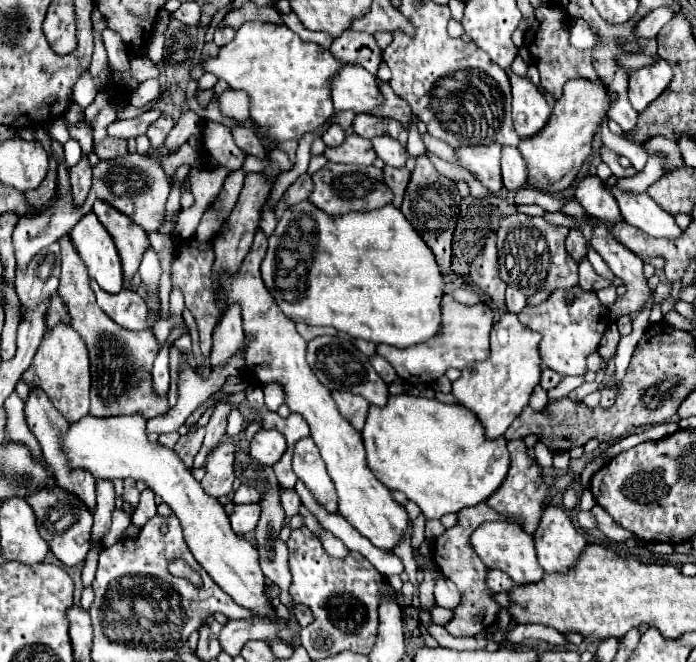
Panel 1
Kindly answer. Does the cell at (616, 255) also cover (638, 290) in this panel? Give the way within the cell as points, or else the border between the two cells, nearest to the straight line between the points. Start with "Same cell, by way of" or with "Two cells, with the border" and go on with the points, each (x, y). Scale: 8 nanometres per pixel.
Same cell, by way of (635, 270)

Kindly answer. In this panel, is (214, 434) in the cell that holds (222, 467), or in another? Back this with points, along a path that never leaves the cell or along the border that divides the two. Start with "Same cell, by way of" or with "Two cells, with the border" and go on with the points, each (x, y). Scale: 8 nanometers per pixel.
Two cells, with the border (205, 467), (208, 459), (208, 454), (210, 454), (212, 450), (215, 450), (221, 444), (221, 441), (223, 441), (223, 439), (226, 438)

